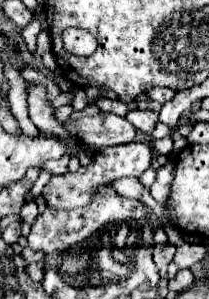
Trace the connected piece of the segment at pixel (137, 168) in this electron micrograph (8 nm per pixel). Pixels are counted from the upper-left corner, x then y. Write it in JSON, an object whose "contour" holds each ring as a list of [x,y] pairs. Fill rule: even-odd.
{"contour":[[[136,142],[98,150],[88,168],[80,168],[78,172],[68,172],[62,176],[52,176],[42,190],[42,196],[46,198],[48,206],[56,210],[72,210],[76,206],[86,206],[90,204],[90,194],[96,186],[108,186],[112,180],[122,176],[142,176],[142,172],[150,168],[152,158],[154,158],[152,148],[148,144],[136,144]]]}

